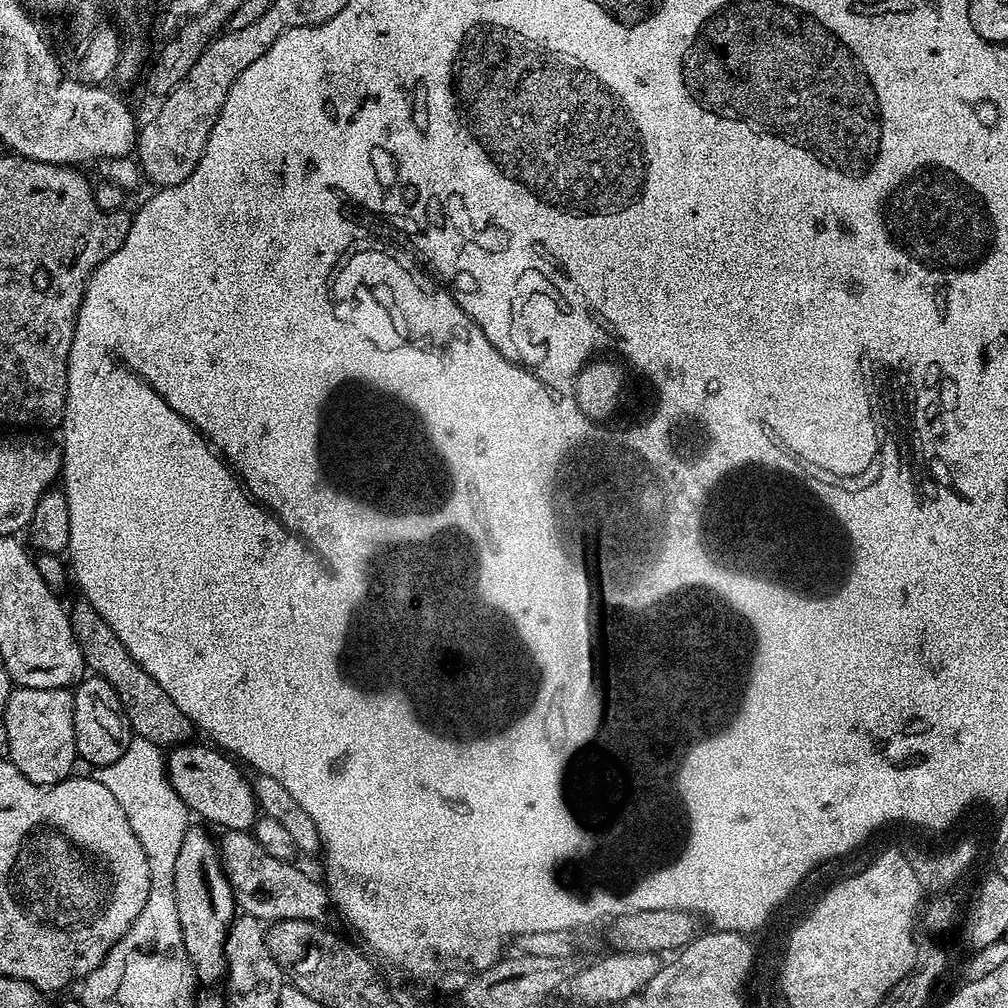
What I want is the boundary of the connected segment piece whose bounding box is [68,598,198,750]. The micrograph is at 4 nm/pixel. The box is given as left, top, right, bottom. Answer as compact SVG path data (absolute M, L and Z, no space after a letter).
M77 600L76 605L71 605L68 621L72 623L82 658L95 675L114 686L114 694L118 694L118 702L122 702L122 710L133 733L160 745L164 750L189 743L195 737L192 735L197 735L196 725L190 718L186 718L186 714L182 714L182 710L178 710L178 706L174 706L174 698L170 698L170 694L166 694L166 690L162 690L162 686L158 686L158 682L154 682L154 678L150 678L150 674L146 674L146 670L134 662L130 650L122 646L118 634L106 626L102 614L98 614L98 610L94 610L88 600Z

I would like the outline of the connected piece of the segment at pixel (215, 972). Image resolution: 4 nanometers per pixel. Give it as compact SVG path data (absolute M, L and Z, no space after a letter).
M190 826L182 838L182 846L178 849L178 862L174 862L174 902L178 906L178 922L182 930L182 942L186 946L186 954L190 958L196 979L201 985L216 984L225 977L228 960L224 957L224 947L228 930L237 915L236 895L232 891L231 882L220 860L220 850L215 839L208 837L207 827Z

